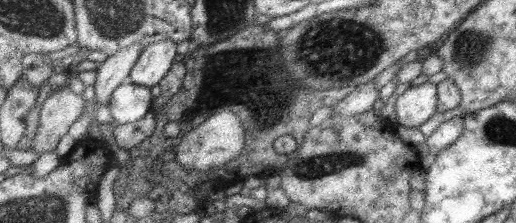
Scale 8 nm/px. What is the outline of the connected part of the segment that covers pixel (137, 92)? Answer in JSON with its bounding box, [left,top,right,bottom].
[108,81,151,125]

